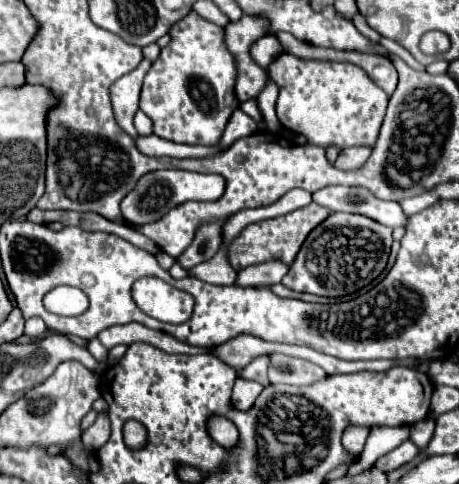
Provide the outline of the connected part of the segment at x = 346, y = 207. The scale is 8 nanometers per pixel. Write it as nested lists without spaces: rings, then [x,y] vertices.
[[[328,186],[314,192],[312,198],[316,204],[326,206],[332,212],[362,214],[390,228],[402,226],[408,220],[398,202],[376,198],[368,188],[362,186]]]

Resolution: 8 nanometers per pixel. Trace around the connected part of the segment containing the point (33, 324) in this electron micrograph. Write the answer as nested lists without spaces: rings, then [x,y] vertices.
[[[30,318],[30,320],[26,320],[26,334],[28,336],[40,338],[46,330],[48,330],[48,326],[44,326],[42,318]]]

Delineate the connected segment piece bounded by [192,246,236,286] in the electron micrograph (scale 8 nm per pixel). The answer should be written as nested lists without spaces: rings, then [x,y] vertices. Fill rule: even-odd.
[[[222,246],[220,252],[216,254],[214,260],[210,262],[202,262],[192,270],[192,276],[208,282],[208,284],[228,286],[236,282],[236,270],[228,264],[228,260],[224,258],[226,248]]]

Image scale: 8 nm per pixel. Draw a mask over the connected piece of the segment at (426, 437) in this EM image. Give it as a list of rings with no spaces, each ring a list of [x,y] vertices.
[[[428,416],[428,418],[424,418],[422,422],[416,422],[416,424],[412,426],[412,430],[410,430],[410,440],[418,446],[420,452],[424,452],[426,446],[428,446],[428,442],[430,442],[430,438],[432,438],[432,434],[434,434],[434,420]]]

